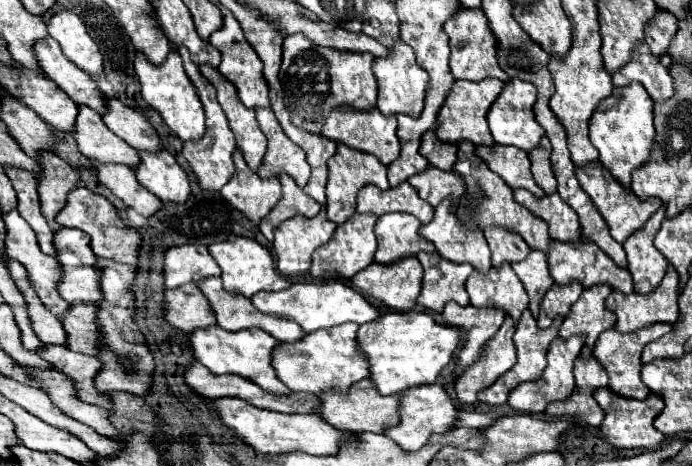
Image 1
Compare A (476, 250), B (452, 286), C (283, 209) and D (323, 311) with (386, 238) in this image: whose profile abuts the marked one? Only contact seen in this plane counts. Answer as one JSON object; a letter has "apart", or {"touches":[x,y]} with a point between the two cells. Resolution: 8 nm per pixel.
{"A":{"touches":[425,239]},"B":{"touches":[424,251]},"C":"apart","D":"apart"}

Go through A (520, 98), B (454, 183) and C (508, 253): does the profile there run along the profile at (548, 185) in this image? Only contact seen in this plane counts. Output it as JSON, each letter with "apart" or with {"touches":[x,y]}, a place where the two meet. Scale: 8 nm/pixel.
{"A":{"touches":[538,144]},"B":"apart","C":"apart"}

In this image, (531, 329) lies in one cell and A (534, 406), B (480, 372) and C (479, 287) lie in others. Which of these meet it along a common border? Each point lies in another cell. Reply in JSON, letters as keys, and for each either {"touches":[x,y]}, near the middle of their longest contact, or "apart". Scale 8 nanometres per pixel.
{"A":{"touches":[539,377]},"B":{"touches":[506,370]},"C":{"touches":[520,317]}}

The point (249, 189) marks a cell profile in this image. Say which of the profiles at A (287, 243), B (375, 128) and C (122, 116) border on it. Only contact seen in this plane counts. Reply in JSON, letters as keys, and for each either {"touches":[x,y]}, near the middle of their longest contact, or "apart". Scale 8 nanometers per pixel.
{"A":"apart","B":"apart","C":"apart"}

